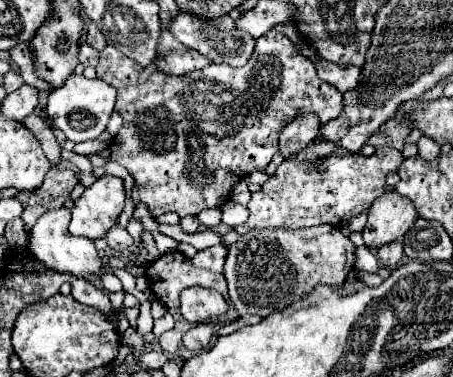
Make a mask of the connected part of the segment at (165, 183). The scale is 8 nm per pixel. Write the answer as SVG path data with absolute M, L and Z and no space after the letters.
M275 29L257 39L251 61L241 69L211 63L189 75L171 77L155 65L141 67L115 47L105 47L97 65L97 77L117 89L115 111L123 117L123 125L111 141L111 159L133 175L139 199L147 205L151 217L167 211L185 217L199 215L203 209L219 209L229 199L229 191L237 181L269 165L277 153L279 131L295 115L313 111L321 123L327 123L343 111L343 93L321 81L315 73L315 63L297 53L293 41Z

